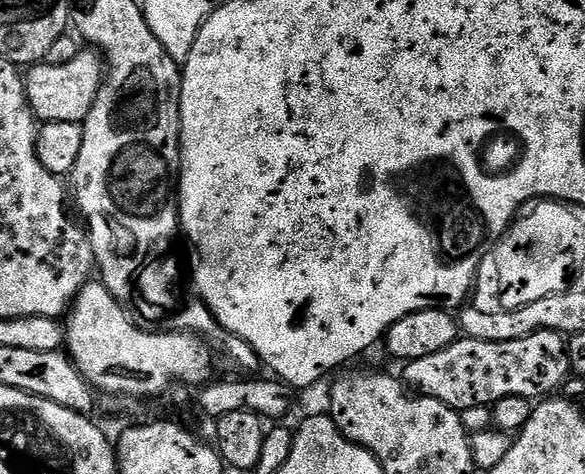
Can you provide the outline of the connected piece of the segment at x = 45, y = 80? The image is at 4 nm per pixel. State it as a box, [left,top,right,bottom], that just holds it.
[24,51,103,123]

